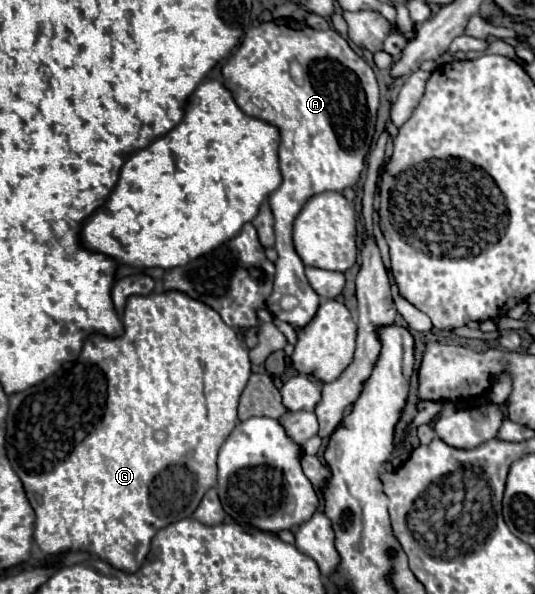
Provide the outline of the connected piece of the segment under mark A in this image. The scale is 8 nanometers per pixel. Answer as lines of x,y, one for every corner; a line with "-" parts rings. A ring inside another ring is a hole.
275,19
251,27
245,33
239,49
223,65
223,81
247,115
273,123
281,133
279,167
283,183
269,195
275,215
275,249
279,253
269,305
279,321
301,329
301,325
309,325
321,299
309,289
305,265
293,249
293,221
313,195
343,191
361,179
365,155
375,133
379,103
377,79
365,59
335,29
315,31
295,19
-
293,61
303,67
303,85
297,85
289,73
-
287,295
297,299
293,309
281,307
281,299

